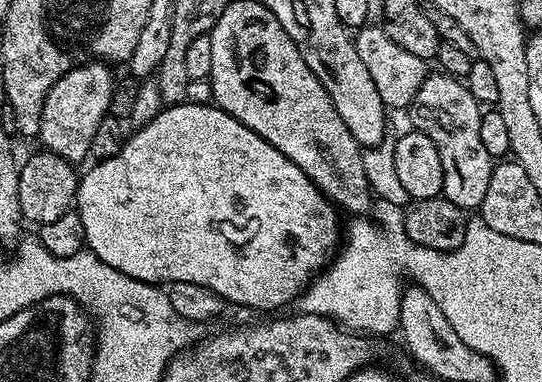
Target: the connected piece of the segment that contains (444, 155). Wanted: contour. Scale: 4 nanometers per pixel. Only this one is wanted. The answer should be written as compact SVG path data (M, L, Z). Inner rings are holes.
M445 73L437 74L427 74L416 93L412 104L415 110L413 126L432 137L440 153L440 165L444 165L444 198L463 209L478 209L482 206L496 164L480 141L480 123L484 111L463 80Z

